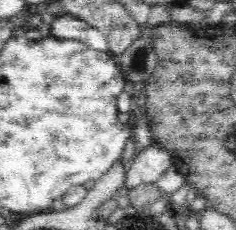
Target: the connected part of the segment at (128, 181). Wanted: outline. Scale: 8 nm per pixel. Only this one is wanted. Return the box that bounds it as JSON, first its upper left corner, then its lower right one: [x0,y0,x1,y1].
[124,143,173,191]

